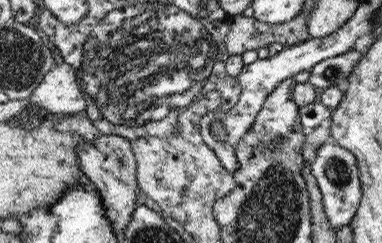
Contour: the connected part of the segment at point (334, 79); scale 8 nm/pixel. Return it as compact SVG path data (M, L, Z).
M350 50L342 55L318 62L310 70L309 83L319 90L334 86L342 92L347 91L348 76L361 57L362 53L359 51Z

